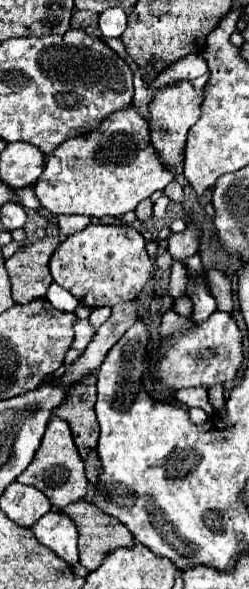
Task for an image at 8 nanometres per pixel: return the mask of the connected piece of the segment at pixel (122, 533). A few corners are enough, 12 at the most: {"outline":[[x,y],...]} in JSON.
{"outline":[[86,500],[62,510],[78,528],[80,564],[90,572],[134,538]]}

